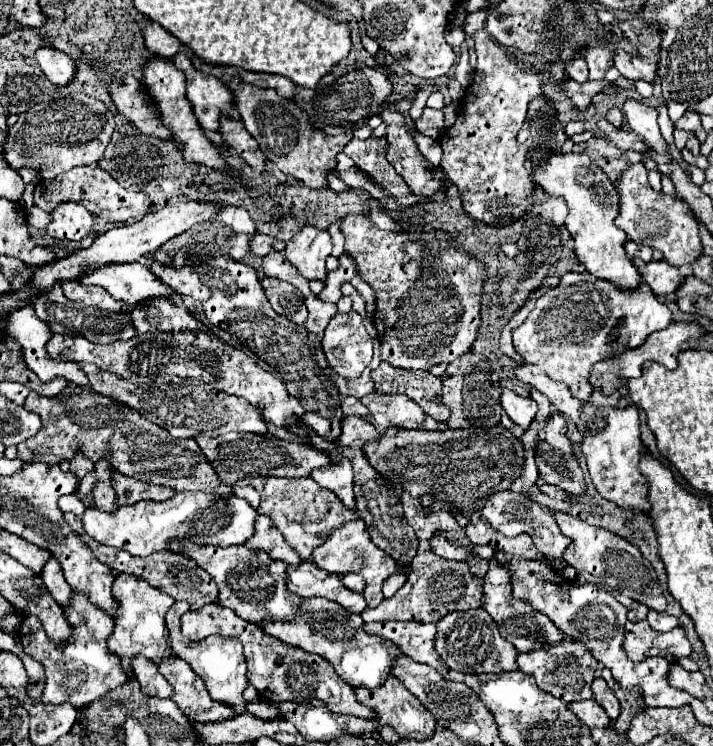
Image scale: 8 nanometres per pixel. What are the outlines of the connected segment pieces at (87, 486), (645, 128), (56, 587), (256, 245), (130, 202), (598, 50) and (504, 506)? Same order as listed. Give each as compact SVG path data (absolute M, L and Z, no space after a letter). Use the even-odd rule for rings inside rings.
M89 473L80 481L75 494L82 499L82 503L86 505L86 508L95 508L93 497L92 497L92 491L94 488L94 485L96 483L96 476L95 473Z
M626 99L622 111L624 111L624 117L626 117L626 125L636 135L640 135L644 139L644 143L652 147L654 153L668 155L666 141L662 139L658 123L656 123L658 113L656 113L654 107L650 107L642 99Z
M50 557L50 563L44 565L44 571L40 573L46 589L52 593L54 601L62 607L62 609L68 609L70 607L70 595L72 595L72 589L68 587L62 571L60 571L60 563L56 563L56 559Z
M256 233L254 241L252 241L252 253L254 255L268 255L270 251L284 251L286 243L274 235L264 235L264 233Z
M90 165L90 167L74 167L72 171L58 175L56 179L50 181L40 181L36 183L36 191L34 191L34 203L44 209L44 211L52 211L56 207L56 203L62 201L74 201L80 203L84 207L88 207L88 211L94 217L102 217L106 221L114 221L114 223L126 223L132 221L144 213L150 211L152 207L152 199L142 193L142 191L128 191L126 187L122 187L112 175L108 175L108 171L100 169L98 165Z
M584 47L584 61L590 69L590 79L604 79L604 71L612 67L612 53L602 47Z
M500 491L500 493L494 493L484 509L482 509L482 519L488 521L496 531L504 533L504 535L520 535L520 533L528 533L534 541L534 545L538 547L540 553L544 553L546 557L550 559L562 559L562 553L564 553L564 547L568 547L568 537L564 537L560 533L560 529L556 527L556 521L552 519L550 511L528 499L526 495L518 495L518 493L512 493L512 491Z

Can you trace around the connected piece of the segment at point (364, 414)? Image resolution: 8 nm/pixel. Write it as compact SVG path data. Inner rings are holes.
M344 397L342 399L342 413L344 413L344 419L350 417L350 415L356 415L356 417L372 421L372 415L370 415L368 407L362 405L362 401L356 399L356 397Z

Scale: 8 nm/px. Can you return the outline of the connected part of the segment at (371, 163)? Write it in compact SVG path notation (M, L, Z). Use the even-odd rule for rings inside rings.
M368 137L364 141L352 139L344 147L344 153L364 173L368 173L380 187L384 187L390 195L394 195L396 201L402 201L402 203L420 201L422 197L412 193L412 189L400 179L400 175L396 173L392 163L386 159L386 149L388 149L386 137Z

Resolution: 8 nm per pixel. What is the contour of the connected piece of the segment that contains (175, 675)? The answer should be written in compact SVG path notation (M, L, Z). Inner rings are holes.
M164 657L158 665L160 673L174 687L174 701L188 715L188 719L198 723L226 721L234 717L234 707L228 703L214 701L204 685L204 681L192 671L192 667L180 657Z

